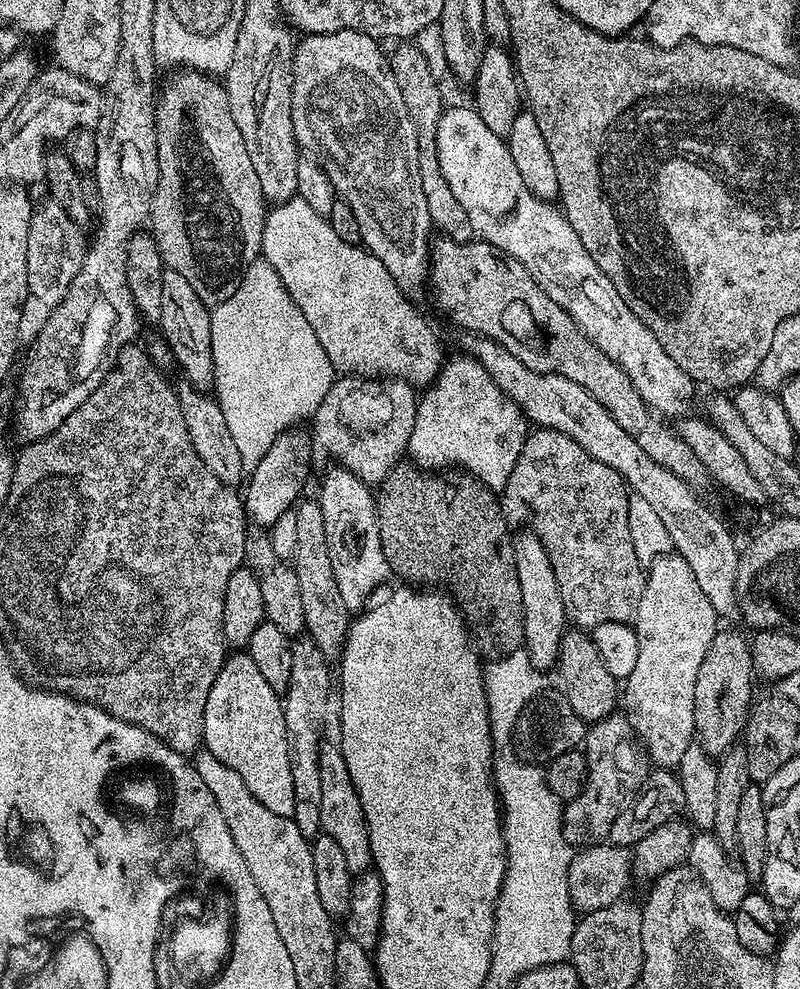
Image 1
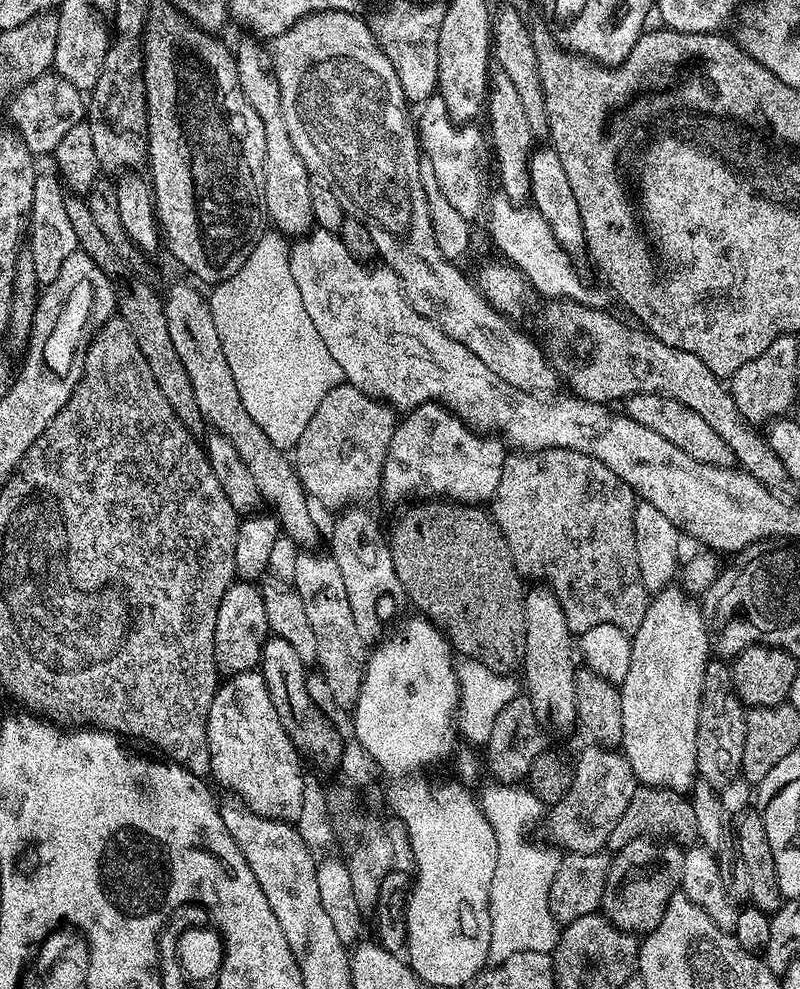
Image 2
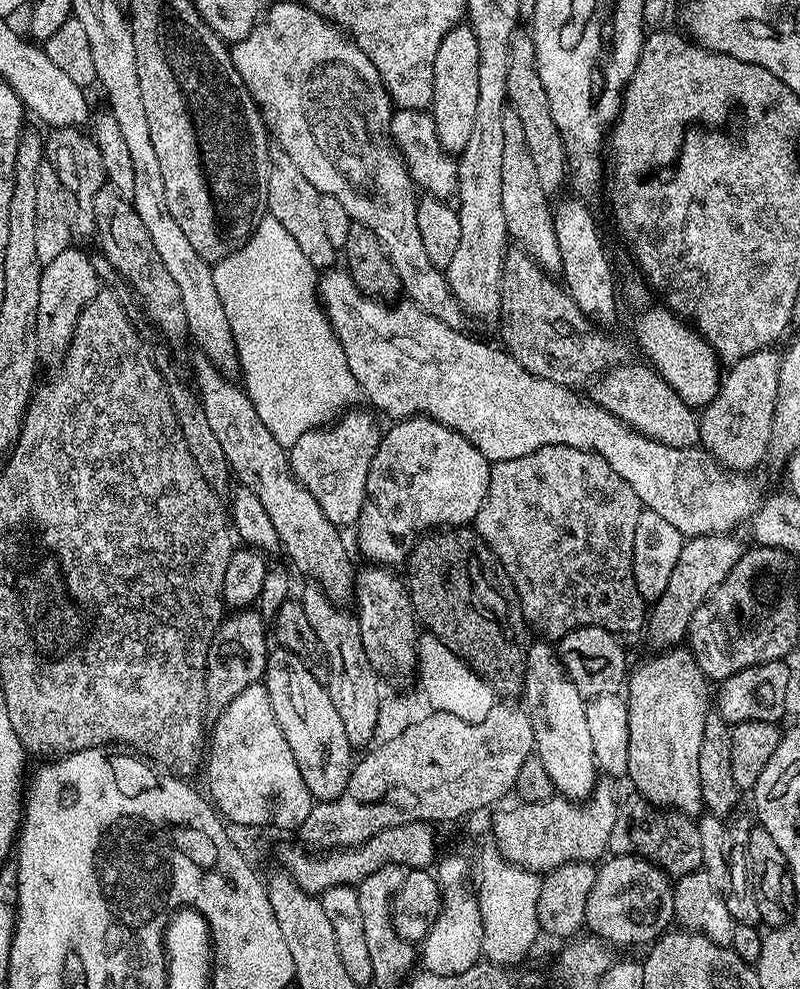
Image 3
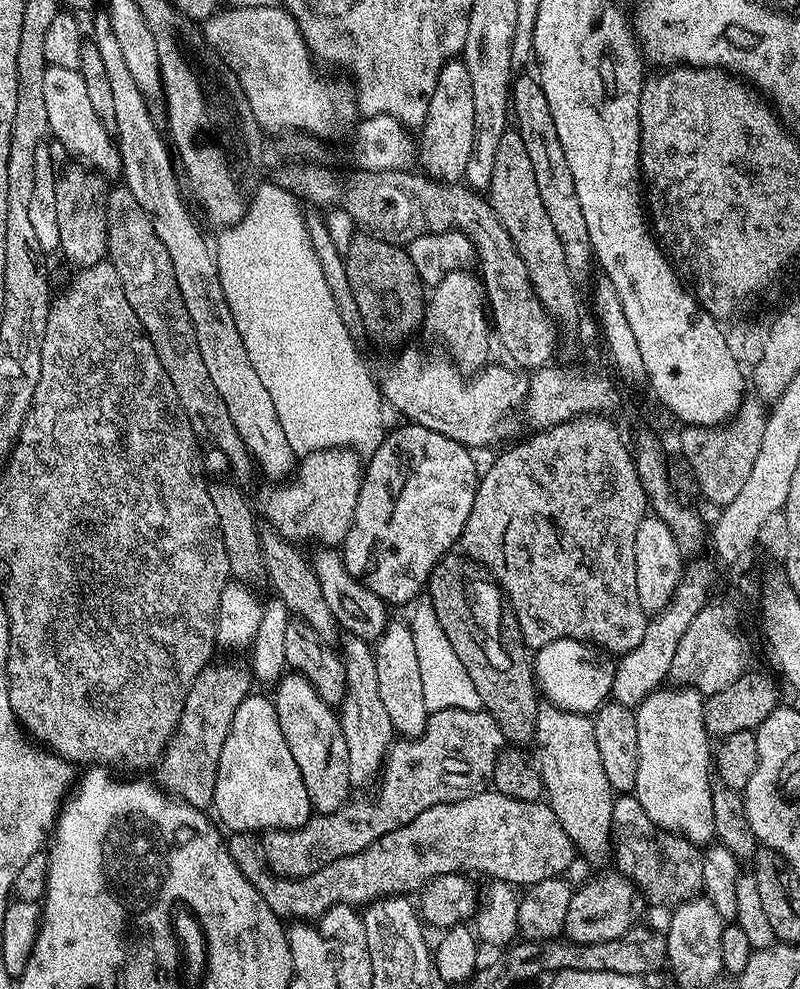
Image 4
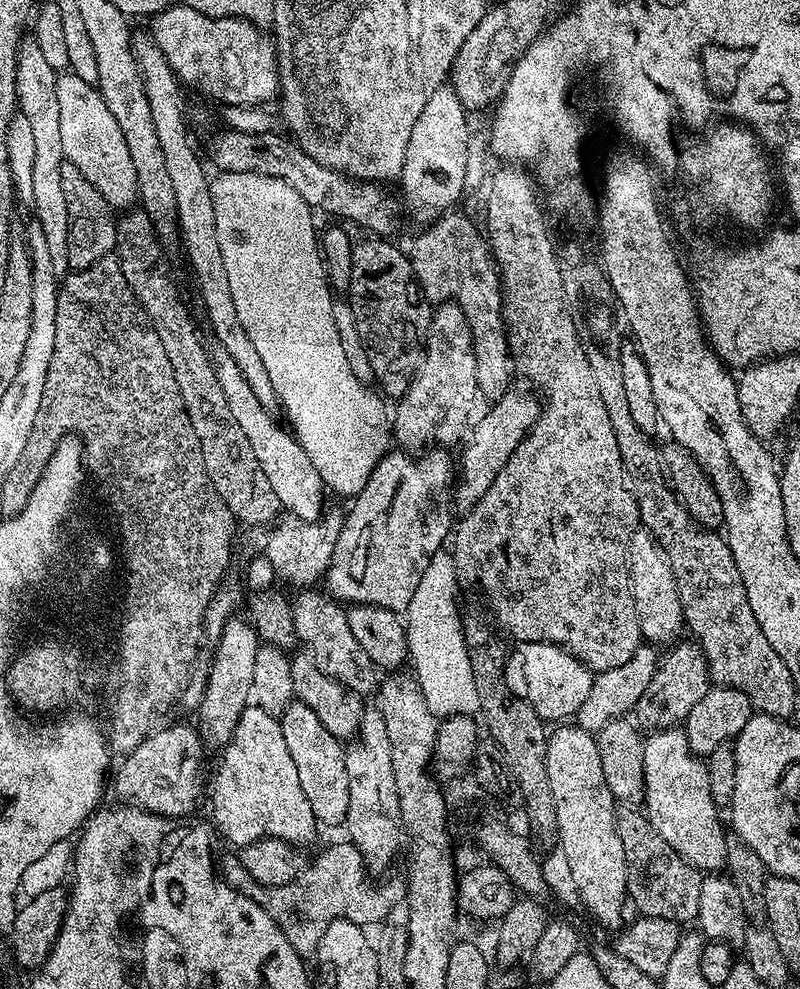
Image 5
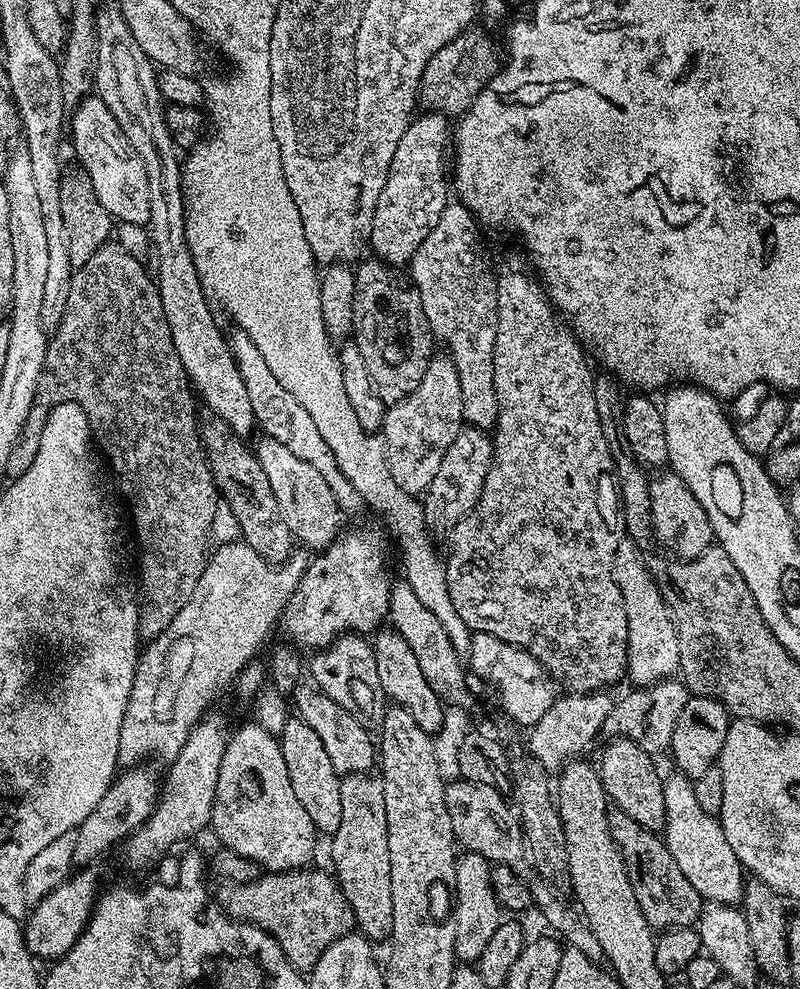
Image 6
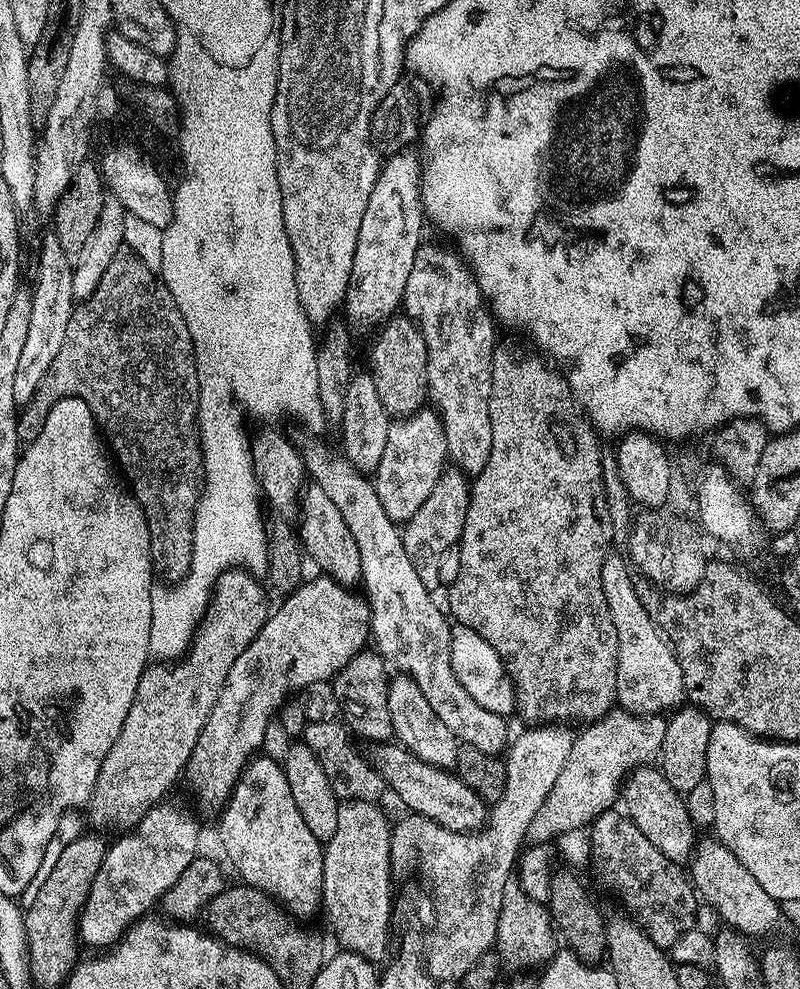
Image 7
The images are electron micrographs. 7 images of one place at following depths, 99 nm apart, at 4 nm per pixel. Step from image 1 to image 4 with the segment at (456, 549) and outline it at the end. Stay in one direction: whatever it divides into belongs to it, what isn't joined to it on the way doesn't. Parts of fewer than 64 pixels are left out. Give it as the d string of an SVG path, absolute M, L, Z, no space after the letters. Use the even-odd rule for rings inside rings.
M445 554L428 575L426 600L434 614L438 614L438 624L442 626L450 646L454 646L458 662L466 666L466 674L470 674L470 682L474 682L474 690L478 690L481 709L495 718L509 745L531 745L536 739L536 719L542 707L534 675L534 656L522 638L515 614L506 603L504 589L475 560L469 560L463 554Z

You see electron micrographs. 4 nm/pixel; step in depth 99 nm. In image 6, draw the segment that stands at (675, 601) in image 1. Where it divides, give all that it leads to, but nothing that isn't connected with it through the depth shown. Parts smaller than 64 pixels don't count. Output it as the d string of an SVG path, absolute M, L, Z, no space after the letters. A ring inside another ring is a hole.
M672 774L664 780L664 845L670 850L678 870L686 874L690 886L698 890L701 901L709 904L739 905L744 893L746 870L738 862L717 817L706 814L694 799L692 781L686 776Z

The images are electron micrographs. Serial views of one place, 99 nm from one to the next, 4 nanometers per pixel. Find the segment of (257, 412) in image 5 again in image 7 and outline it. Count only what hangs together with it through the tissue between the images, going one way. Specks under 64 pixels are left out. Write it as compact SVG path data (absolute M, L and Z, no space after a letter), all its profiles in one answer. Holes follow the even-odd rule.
M314 482L303 489L300 497L298 533L307 559L312 559L320 567L321 573L345 586L361 583L362 554L358 550L358 542L354 542L354 534L350 534L350 526L346 526L342 510L338 510L338 506L334 506L333 500L327 496L326 490L322 490Z

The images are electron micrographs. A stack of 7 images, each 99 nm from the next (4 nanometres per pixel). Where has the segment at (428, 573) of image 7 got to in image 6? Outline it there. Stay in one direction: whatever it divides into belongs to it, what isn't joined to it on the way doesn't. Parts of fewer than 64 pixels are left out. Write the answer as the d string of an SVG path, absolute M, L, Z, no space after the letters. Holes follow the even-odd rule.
M471 426L461 427L454 442L450 442L450 450L446 450L446 455L442 457L442 466L438 466L438 474L434 474L434 482L430 482L428 491L422 496L429 533L451 533L456 523L470 514L482 494L486 474L492 465L493 443L493 437L487 431Z

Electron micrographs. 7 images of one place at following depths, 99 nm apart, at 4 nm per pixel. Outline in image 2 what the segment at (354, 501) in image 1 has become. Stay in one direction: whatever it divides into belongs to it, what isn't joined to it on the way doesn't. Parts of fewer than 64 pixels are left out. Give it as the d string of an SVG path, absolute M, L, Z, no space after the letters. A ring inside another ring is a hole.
M349 506L339 513L332 524L332 548L330 554L342 570L342 582L346 582L346 598L350 598L350 611L354 614L354 623L358 625L358 634L365 642L376 642L385 631L384 620L380 617L380 599L383 596L404 596L402 582L394 574L392 549L389 541L380 533L374 517L364 506Z

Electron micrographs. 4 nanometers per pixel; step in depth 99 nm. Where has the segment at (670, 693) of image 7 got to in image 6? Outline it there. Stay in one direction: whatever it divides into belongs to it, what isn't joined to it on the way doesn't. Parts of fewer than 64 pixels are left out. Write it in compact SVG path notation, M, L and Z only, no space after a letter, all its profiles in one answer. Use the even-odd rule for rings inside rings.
M625 538L614 554L612 569L614 582L618 582L618 590L622 590L622 602L626 606L626 630L628 631L628 670L627 679L633 680L633 685L647 686L658 684L661 680L675 677L680 670L680 651L678 650L678 634L676 624L672 621L672 610L660 593L660 585L656 583L655 575L644 565L640 557L637 541Z

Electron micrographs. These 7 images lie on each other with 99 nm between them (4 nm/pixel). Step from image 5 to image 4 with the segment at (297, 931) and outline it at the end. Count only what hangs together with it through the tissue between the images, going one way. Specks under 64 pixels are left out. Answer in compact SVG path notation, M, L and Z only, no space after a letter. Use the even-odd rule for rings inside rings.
M495 790L476 792L474 795L467 796L465 800L459 800L458 802L430 806L430 810L422 810L422 814L418 814L418 818L414 818L409 824L402 826L398 830L390 830L382 838L378 838L366 850L362 850L353 856L338 858L338 862L330 862L330 866L326 866L322 870L318 870L309 876L304 876L301 880L287 880L285 876L275 876L268 868L268 863L264 860L264 851L262 850L259 839L251 832L233 832L227 837L226 843L230 850L230 858L234 858L234 862L242 870L242 874L246 874L246 878L254 886L254 890L258 890L258 894L262 894L262 898L266 898L266 906L270 906L270 910L274 910L276 916L279 916L288 922L319 921L320 917L326 914L326 910L330 910L335 904L367 906L371 904L373 900L380 900L383 896L403 896L405 894L412 894L412 891L415 893L417 890L423 889L424 885L436 876L445 876L446 874L454 874L455 872L464 874L481 872L484 876L493 876L491 878L493 881L503 882L513 886L537 884L538 882L549 880L555 876L563 877L565 875L564 871L571 866L572 859L577 859L578 856L576 847L572 845L572 840L566 834L566 830L562 830L562 826L554 814L554 810L548 807L547 803L533 802L531 800L515 800L514 798L510 798L506 794L502 794Z

